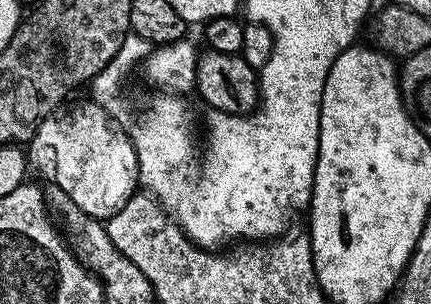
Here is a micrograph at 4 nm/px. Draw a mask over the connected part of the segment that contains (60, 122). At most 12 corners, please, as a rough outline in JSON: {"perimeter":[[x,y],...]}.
{"perimeter":[[89,97],[57,106],[28,162],[89,218],[140,186],[129,133]]}

